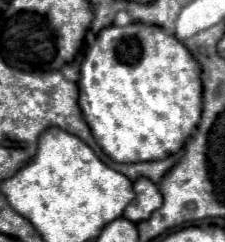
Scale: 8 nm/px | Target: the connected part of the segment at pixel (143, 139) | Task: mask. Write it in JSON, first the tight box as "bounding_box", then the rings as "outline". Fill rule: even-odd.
{"bounding_box":[78,22,202,162],"outline":[[[140,22],[100,30],[82,62],[78,90],[84,120],[114,162],[148,162],[176,154],[202,114],[200,64],[174,34]]]}

